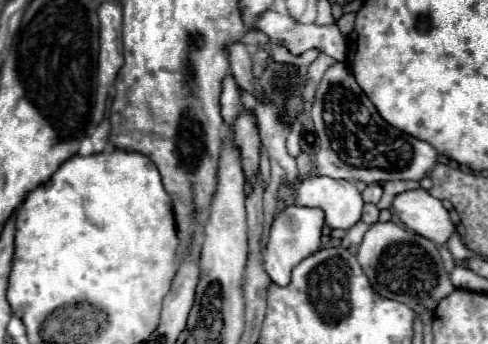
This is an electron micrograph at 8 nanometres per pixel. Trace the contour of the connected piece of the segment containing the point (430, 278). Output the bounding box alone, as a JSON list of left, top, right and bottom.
[357,221,455,311]

